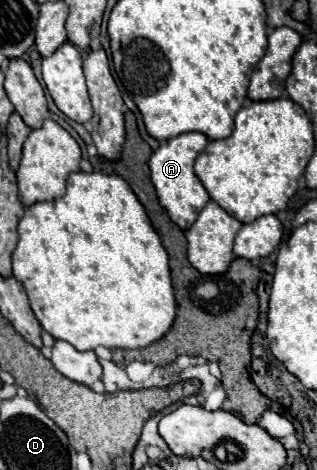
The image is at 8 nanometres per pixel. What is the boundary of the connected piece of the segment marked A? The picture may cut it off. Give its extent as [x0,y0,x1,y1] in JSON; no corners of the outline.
[148,132,210,230]

